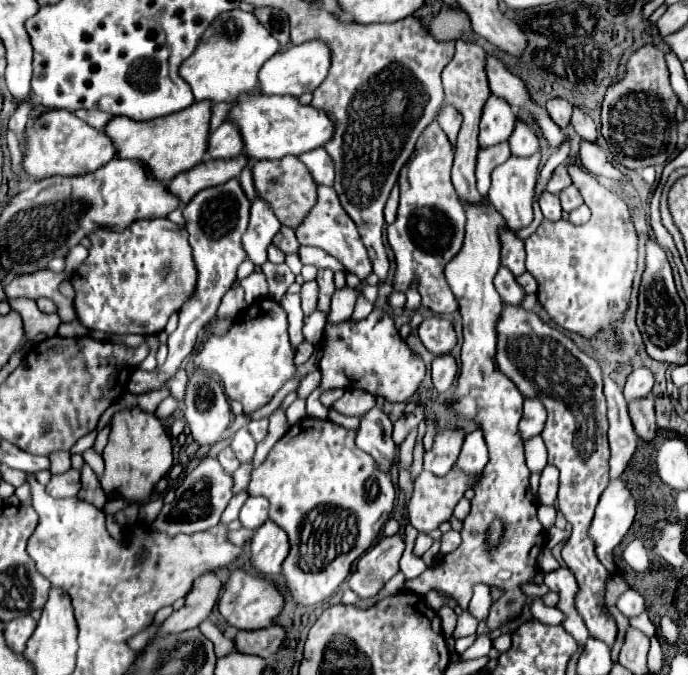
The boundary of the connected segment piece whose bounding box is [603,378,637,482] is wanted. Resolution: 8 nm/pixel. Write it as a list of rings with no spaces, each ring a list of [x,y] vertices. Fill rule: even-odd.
[[[605,378],[605,396],[607,396],[607,416],[609,416],[609,448],[611,448],[611,458],[609,458],[609,480],[617,480],[623,470],[627,468],[631,456],[635,454],[637,448],[637,434],[633,430],[631,418],[627,414],[625,398],[621,388],[611,380]]]

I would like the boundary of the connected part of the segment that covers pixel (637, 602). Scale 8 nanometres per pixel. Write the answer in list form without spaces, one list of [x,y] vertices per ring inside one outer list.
[[[625,590],[619,598],[617,598],[617,608],[625,614],[625,616],[637,616],[641,612],[645,612],[645,600],[639,592],[635,590]]]

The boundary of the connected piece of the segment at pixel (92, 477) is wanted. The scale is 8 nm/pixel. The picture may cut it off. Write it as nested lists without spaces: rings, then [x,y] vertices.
[[[87,464],[81,470],[81,490],[79,490],[77,498],[85,500],[85,502],[91,502],[97,508],[103,508],[105,502],[107,502],[105,492],[101,492],[101,484],[99,484],[97,474]]]

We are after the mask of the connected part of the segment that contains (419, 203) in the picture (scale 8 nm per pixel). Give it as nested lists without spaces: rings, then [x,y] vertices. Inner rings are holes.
[[[431,122],[423,136],[419,136],[413,156],[401,168],[401,202],[395,222],[387,226],[387,240],[397,260],[395,290],[405,292],[411,280],[419,278],[421,306],[435,314],[453,314],[459,310],[443,274],[445,264],[461,250],[465,234],[465,210],[453,192],[451,181],[453,158],[453,147],[445,132],[437,122]]]

